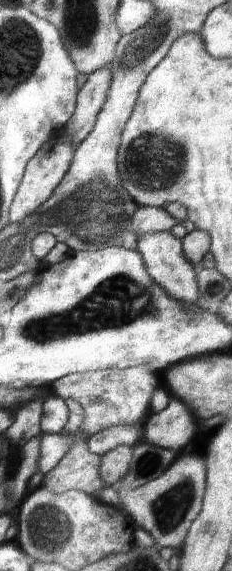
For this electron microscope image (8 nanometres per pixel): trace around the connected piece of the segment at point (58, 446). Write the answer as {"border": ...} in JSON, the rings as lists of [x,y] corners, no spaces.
{"border":[[[62,432],[43,434],[37,472],[49,474],[62,461],[75,441],[75,434],[63,434]]]}

